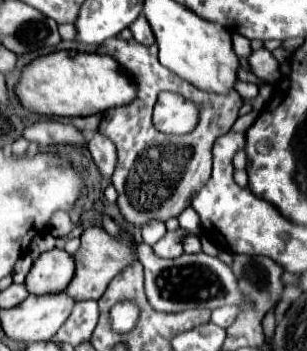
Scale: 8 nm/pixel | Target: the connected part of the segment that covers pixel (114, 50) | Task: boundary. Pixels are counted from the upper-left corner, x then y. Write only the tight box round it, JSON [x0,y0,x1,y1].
[99,39,243,227]

